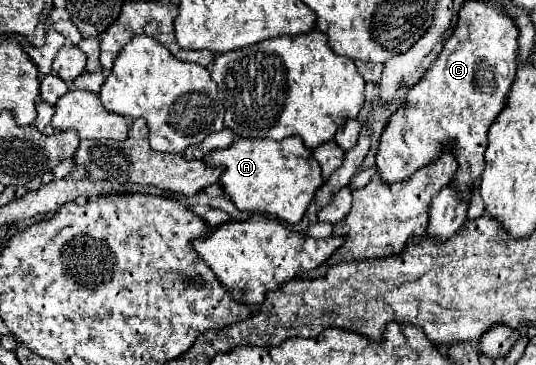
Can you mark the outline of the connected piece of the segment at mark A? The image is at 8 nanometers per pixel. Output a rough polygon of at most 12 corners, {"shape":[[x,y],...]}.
{"shape":[[301,137],[201,161],[239,211],[299,223],[323,183]]}

